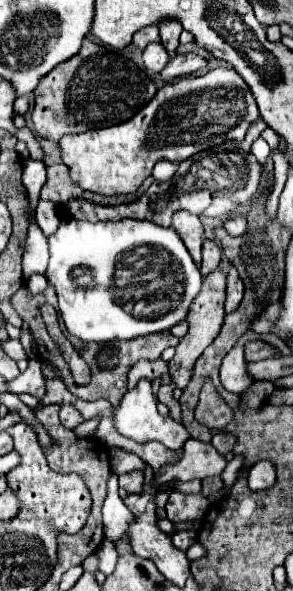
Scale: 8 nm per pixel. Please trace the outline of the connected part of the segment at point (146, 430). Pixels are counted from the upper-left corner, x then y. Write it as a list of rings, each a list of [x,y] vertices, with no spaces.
[[[140,379],[138,385],[134,389],[130,389],[120,407],[116,409],[114,413],[114,421],[116,421],[116,429],[126,435],[128,439],[134,439],[138,443],[148,443],[148,441],[160,441],[162,445],[166,445],[168,449],[172,451],[178,451],[184,447],[184,443],[190,439],[190,433],[184,429],[182,423],[174,421],[172,417],[162,417],[156,409],[156,399],[152,395],[152,387],[150,387],[150,381],[148,379]]]

